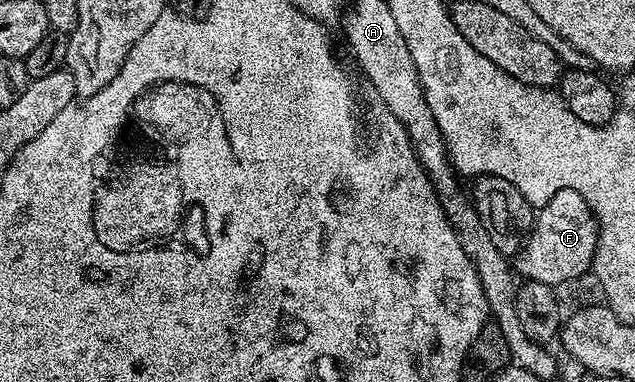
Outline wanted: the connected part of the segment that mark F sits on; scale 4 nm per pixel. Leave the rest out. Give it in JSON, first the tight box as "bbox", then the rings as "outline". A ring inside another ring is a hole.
{"bbox":[513,189,599,286],"outline":[[[572,189],[560,190],[548,204],[540,207],[535,213],[535,225],[527,234],[523,247],[513,260],[513,268],[524,281],[536,280],[542,284],[560,286],[575,280],[578,276],[588,275],[594,262],[595,247],[598,244],[599,224],[585,198]]]}

